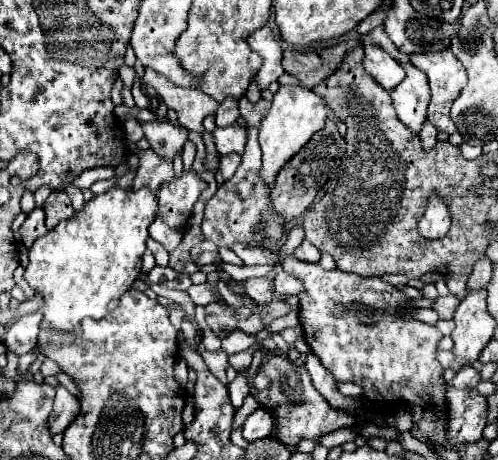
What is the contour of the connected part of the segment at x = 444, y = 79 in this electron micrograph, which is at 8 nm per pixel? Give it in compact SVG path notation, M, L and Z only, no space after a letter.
M450 49L410 55L410 61L418 69L422 69L430 81L432 101L428 107L428 121L438 131L454 133L456 125L450 119L450 107L466 83L464 65L452 55Z

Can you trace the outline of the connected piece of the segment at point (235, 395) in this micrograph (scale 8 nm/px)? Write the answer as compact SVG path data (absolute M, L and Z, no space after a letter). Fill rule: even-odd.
M242 371L236 375L236 379L228 385L228 391L230 391L230 399L232 399L232 405L238 409L244 401L244 397L250 393L250 381L248 381L248 371Z

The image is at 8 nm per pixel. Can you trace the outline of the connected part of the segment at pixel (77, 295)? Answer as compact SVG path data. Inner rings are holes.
M112 187L104 195L96 195L92 201L84 205L82 211L74 213L72 219L60 221L48 235L36 239L28 257L28 265L24 271L26 283L42 295L42 329L54 329L62 333L78 331L80 321L84 317L104 319L104 315L118 307L120 297L132 287L142 269L142 255L146 251L148 227L154 221L158 211L156 195L150 189L126 191L120 187Z

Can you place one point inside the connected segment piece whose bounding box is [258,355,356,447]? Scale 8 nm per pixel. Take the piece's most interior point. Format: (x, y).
(300, 411)

